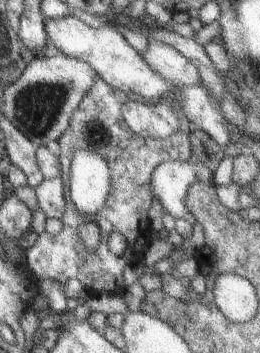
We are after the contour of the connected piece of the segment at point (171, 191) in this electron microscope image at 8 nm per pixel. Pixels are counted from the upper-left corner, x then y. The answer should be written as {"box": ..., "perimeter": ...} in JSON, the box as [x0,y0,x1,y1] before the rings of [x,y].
{"box":[150,156,212,225],"perimeter":[[[192,156],[186,161],[166,160],[150,175],[150,194],[158,199],[162,210],[172,218],[181,218],[193,225],[196,219],[184,205],[186,191],[192,183],[211,183],[211,180],[212,171]]]}

